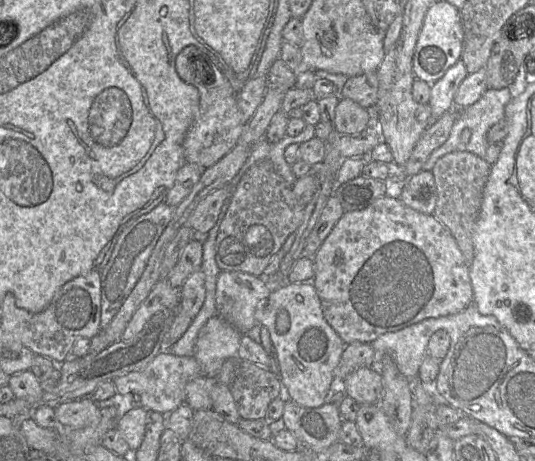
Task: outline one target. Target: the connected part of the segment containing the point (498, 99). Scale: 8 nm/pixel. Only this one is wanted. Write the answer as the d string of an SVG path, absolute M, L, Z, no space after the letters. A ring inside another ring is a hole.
M509 87L501 89L487 89L478 101L464 109L458 109L459 113L451 129L449 138L442 146L432 152L426 163L423 165L422 170L431 171L435 163L441 157L454 151L471 152L485 160L486 151L490 145L487 139L487 133L493 125L504 119L505 107L511 99L512 96ZM464 129L471 131L471 136L468 142L462 142L460 137Z

